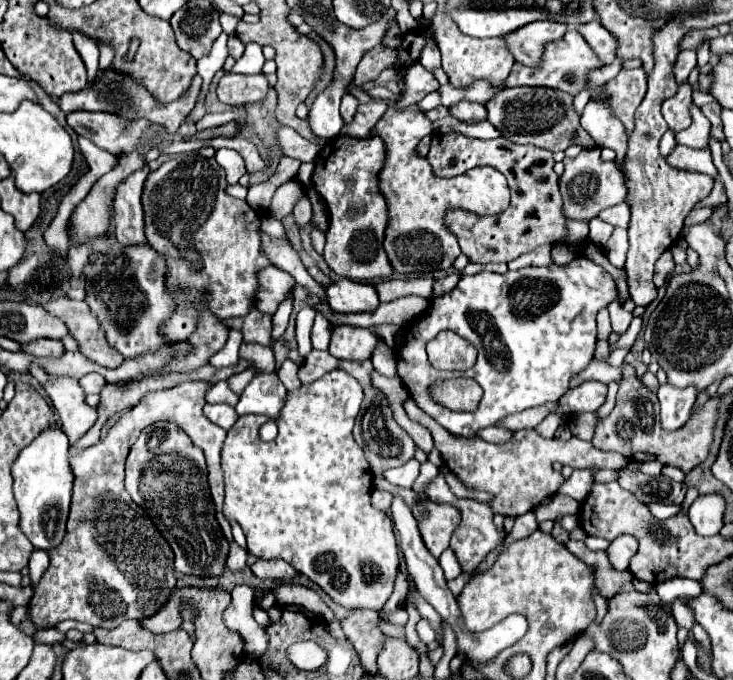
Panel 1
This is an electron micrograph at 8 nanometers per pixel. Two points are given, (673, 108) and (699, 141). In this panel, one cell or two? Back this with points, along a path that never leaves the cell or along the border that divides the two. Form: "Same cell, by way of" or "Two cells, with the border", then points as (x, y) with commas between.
Two cells, with the border (676, 133), (679, 133), (681, 130), (687, 129), (691, 125), (692, 114), (690, 114), (690, 106), (693, 103)

